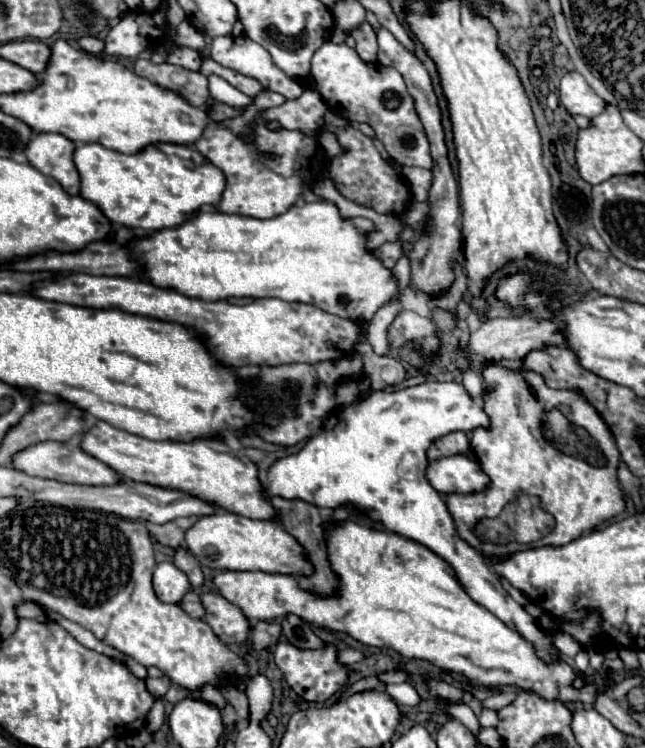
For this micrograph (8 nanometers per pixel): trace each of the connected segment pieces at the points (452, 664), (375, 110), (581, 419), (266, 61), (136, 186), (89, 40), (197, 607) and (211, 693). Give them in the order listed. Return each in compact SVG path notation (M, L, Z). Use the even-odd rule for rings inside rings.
M354 519L330 527L326 539L328 539L330 565L340 575L340 585L336 595L320 597L316 593L300 589L296 579L290 575L270 575L262 571L252 571L252 573L224 571L214 577L214 585L226 601L236 605L244 613L248 621L274 621L278 617L286 617L294 613L318 627L344 631L354 639L362 641L364 645L390 647L400 655L404 655L406 659L426 659L438 667L460 673L478 685L486 685L486 687L516 685L520 689L532 689L544 699L560 699L562 703L566 701L582 701L588 705L594 703L596 689L600 687L594 675L586 675L588 683L582 689L574 689L572 681L576 679L578 671L572 665L568 665L566 661L546 665L542 659L538 659L534 647L520 633L506 627L488 609L480 607L468 597L468 593L460 587L452 567L442 557L432 553L428 547L412 539L406 539L398 533L376 529L370 527L368 523L358 523Z
M328 41L312 57L310 77L318 93L330 107L330 111L334 111L350 123L364 121L374 127L376 137L396 163L432 169L430 145L420 117L416 115L414 99L408 93L406 83L396 69L384 67L380 63L366 63L358 57L358 53L352 47Z
M498 363L486 365L482 369L482 379L486 385L484 399L484 413L490 419L490 427L478 427L474 429L470 443L472 451L478 457L484 473L492 479L490 487L482 493L472 495L446 495L446 505L454 517L456 529L460 537L478 549L484 557L496 555L496 557L508 557L508 553L524 551L529 548L542 547L542 545L566 545L574 541L576 537L592 531L596 525L620 515L626 509L622 489L618 483L618 463L620 463L620 451L616 447L616 441L600 417L600 413L584 399L582 391L576 389L552 389L544 383L544 379L534 371L512 371ZM528 387L534 387L534 393ZM546 409L560 409L566 417L572 417L572 421L580 427L584 427L594 441L598 443L602 451L602 463L592 465L588 461L568 457L560 451L556 451L552 445L548 445L542 437L542 415ZM518 495L538 495L542 501L542 507L554 515L558 521L554 531L529 545L518 542L497 545L481 542L474 534L474 527L484 517L492 519L492 501L494 505L504 507L508 501L516 499Z
M228 35L228 37L216 37L212 41L212 45L210 45L210 59L214 59L216 63L220 63L224 67L230 67L230 69L234 69L234 71L238 71L242 75L248 75L248 77L258 79L264 89L276 91L276 93L284 95L286 99L298 99L304 93L304 87L298 81L290 79L282 69L278 69L274 65L270 53L264 47L260 47L258 43L254 43L252 39L248 39L244 35L238 37L238 39L232 37L232 35Z
M78 143L74 163L80 173L80 195L96 203L118 225L142 231L178 227L202 207L216 207L222 199L226 177L194 147L158 143L136 155L124 155L100 143Z
M86 35L86 37L80 37L78 43L80 43L80 47L82 47L84 51L88 51L88 53L94 53L94 55L104 53L104 41L98 39L98 37L90 37L90 35Z
M188 591L178 605L180 605L180 607L184 609L184 613L190 615L192 619L202 619L202 617L204 617L204 607L202 607L200 597L198 597L196 591Z
M206 685L206 687L202 687L200 689L200 699L202 701L206 701L206 703L212 703L212 705L216 705L220 711L226 707L226 699L224 699L224 695L214 687L214 685Z

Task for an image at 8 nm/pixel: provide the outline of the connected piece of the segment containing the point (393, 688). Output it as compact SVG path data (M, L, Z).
M388 683L388 685L382 685L382 691L402 705L418 705L420 703L420 697L410 683L402 683L402 685L394 685L394 683L390 685Z

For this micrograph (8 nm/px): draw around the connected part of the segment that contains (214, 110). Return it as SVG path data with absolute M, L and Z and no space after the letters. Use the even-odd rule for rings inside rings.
M210 99L210 117L214 121L224 121L224 119L232 119L240 113L242 109L234 109L234 107L228 107L224 103L218 103L218 101L212 101Z

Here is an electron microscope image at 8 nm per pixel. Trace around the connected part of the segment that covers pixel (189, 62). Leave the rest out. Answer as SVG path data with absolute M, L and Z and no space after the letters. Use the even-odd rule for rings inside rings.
M172 47L168 63L180 65L180 67L186 67L186 69L192 69L192 71L200 69L200 57L198 57L198 53L192 51L192 49L188 49L188 47L180 47L180 49Z

